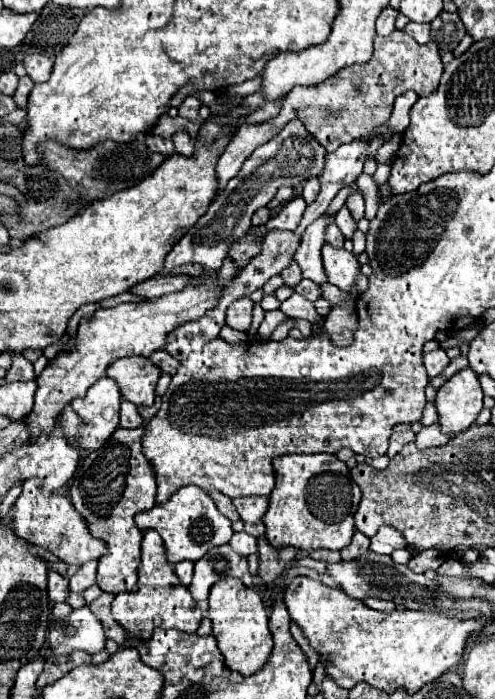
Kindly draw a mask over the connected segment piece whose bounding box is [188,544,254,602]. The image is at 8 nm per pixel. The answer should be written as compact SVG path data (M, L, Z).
M228 544L212 548L194 564L194 578L188 590L192 592L196 602L204 602L212 584L222 578L240 578L244 586L254 586L254 578L248 572L246 558L242 554L236 554Z

